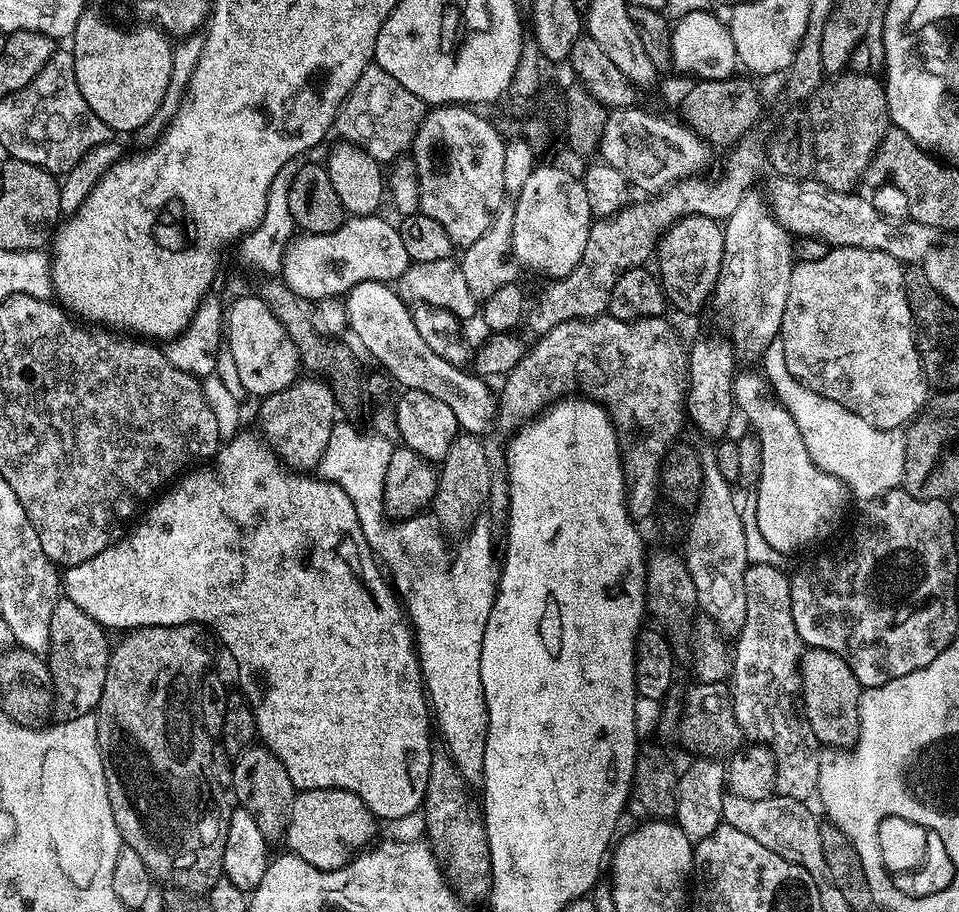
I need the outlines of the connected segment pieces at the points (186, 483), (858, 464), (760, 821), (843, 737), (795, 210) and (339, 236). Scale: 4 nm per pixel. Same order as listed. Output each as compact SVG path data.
M237 434L231 440L221 443L216 449L216 455L203 466L197 467L200 468L197 472L185 471L155 501L157 504L145 514L144 521L129 536L122 537L117 544L116 541L109 543L106 550L86 562L75 564L73 568L64 568L63 595L74 602L74 606L86 610L86 614L90 614L90 618L94 618L106 630L153 628L162 626L165 622L191 622L209 629L216 628L217 638L236 659L236 676L240 679L238 688L252 708L259 743L269 748L282 762L282 766L286 766L292 785L298 790L345 788L363 798L372 815L381 821L400 820L423 805L434 755L432 736L428 733L430 697L424 686L424 676L420 672L414 632L406 619L405 609L401 601L400 604L396 601L391 586L380 573L381 565L362 534L362 526L358 526L358 510L354 510L354 502L347 496L346 490L315 475L289 470L262 443L259 435L244 435Z
M779 338L770 342L770 346L764 351L762 363L764 363L762 372L767 383L780 405L794 418L794 422L798 426L798 434L802 434L802 442L806 442L806 450L810 450L810 458L814 462L814 466L826 470L826 474L841 480L848 487L849 493L855 499L857 496L858 499L864 500L863 502L876 500L890 489L903 485L904 467L906 466L904 428L870 426L870 422L866 422L866 418L858 418L858 414L846 410L846 406L810 390L801 380L794 378L794 374L790 374L790 370L786 366L786 350L782 350L782 342Z
M728 794L722 802L723 823L734 826L734 830L742 830L742 834L766 846L766 850L774 850L774 854L786 858L786 862L802 866L813 878L818 878L819 882L831 878L830 867L826 866L822 852L821 821L816 821L815 814L808 807L803 800L775 794L762 798L761 801Z
M805 647L800 657L800 694L802 716L807 731L817 745L848 750L855 744L860 729L860 694L854 670L838 654L821 648Z
M781 176L773 179L768 188L767 203L770 211L793 237L813 236L837 248L865 248L890 254L901 265L916 266L924 261L928 251L938 242L937 229L914 219L887 220L874 210L871 199L864 200L852 192L835 192L815 178Z
M378 214L351 216L345 219L344 224L338 230L331 231L330 234L301 233L295 235L284 251L283 270L280 276L282 282L292 293L313 302L321 302L327 298L347 295L351 289L362 282L393 283L400 279L411 263L400 231L394 224L391 225Z

